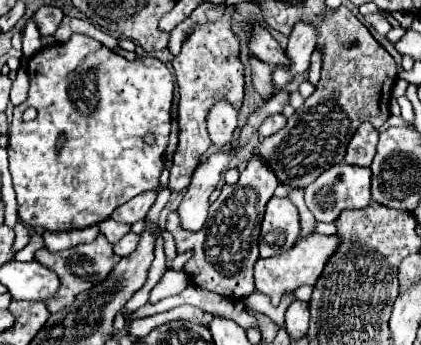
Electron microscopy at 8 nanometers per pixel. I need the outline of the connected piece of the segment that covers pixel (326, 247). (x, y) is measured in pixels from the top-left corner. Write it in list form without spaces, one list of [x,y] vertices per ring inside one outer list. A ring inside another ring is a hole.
[[[311,233],[307,237],[301,237],[297,245],[293,245],[289,251],[269,257],[269,259],[259,259],[255,263],[255,289],[271,299],[271,305],[279,305],[285,293],[295,291],[301,285],[315,285],[319,279],[319,273],[323,271],[323,265],[327,263],[327,257],[331,257],[335,245],[337,245],[335,235],[317,235]]]

